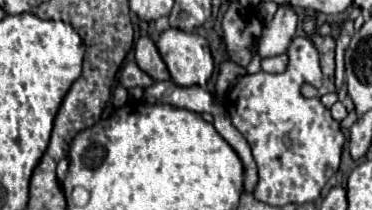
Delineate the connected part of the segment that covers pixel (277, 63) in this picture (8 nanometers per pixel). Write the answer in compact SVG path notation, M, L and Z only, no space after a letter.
M279 55L279 57L271 57L261 60L261 70L267 71L267 73L281 73L285 71L285 65L287 65L287 55Z

